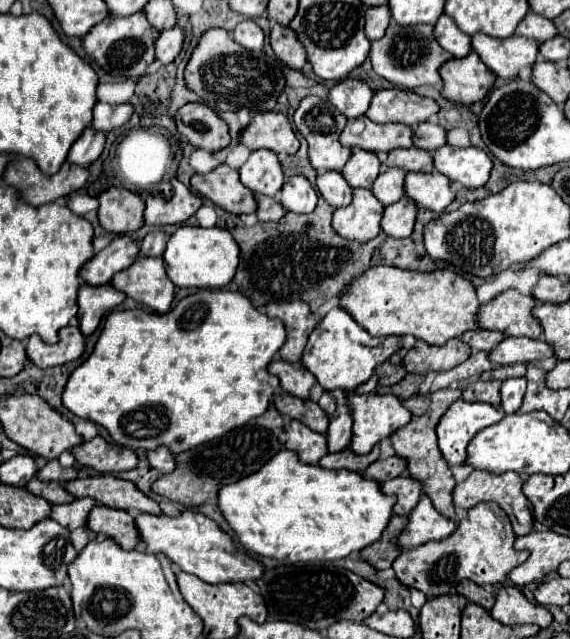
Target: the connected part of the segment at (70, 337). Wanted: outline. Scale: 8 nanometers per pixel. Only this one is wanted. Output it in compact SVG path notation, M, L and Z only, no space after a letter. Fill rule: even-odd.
M69 324L61 328L59 342L57 344L43 344L39 336L31 336L27 340L27 358L39 368L51 368L59 366L71 360L77 360L83 354L83 334L79 326Z

